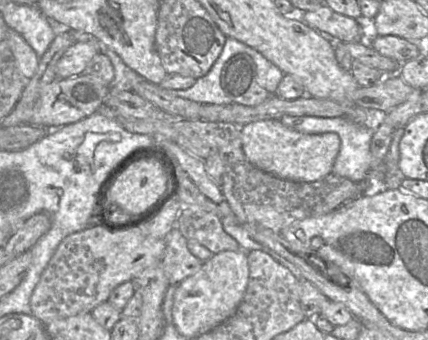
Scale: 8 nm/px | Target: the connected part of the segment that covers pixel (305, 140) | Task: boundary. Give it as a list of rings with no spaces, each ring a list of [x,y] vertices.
[[[280,119],[261,120],[240,127],[243,151],[257,168],[280,179],[294,182],[319,181],[332,173],[340,150],[338,134],[306,134],[285,126]]]

